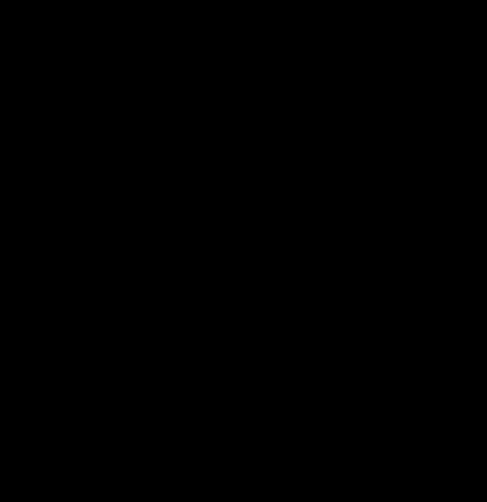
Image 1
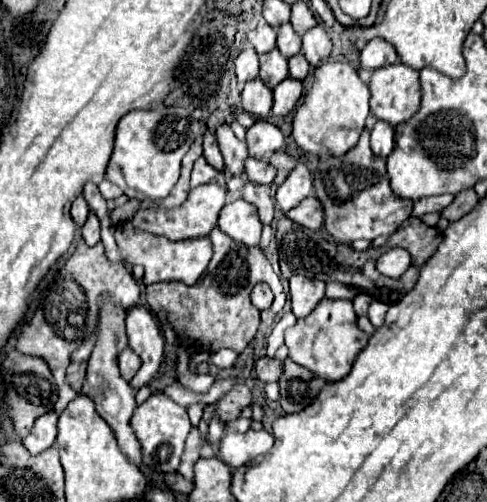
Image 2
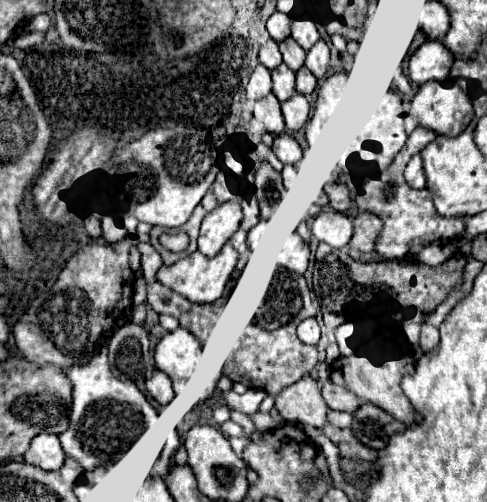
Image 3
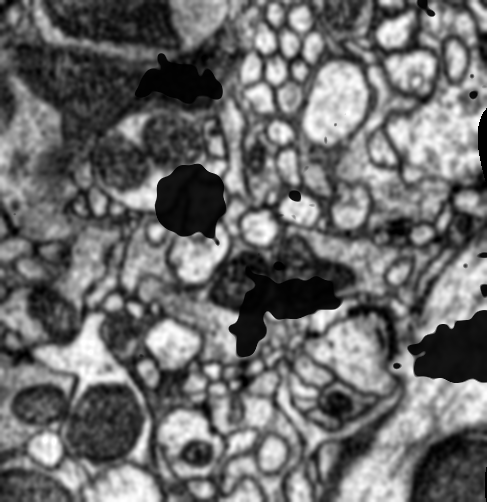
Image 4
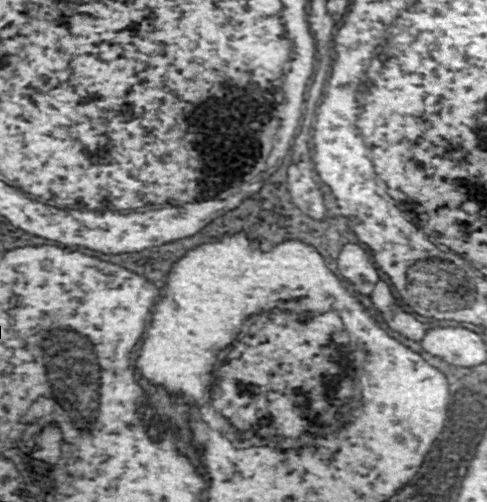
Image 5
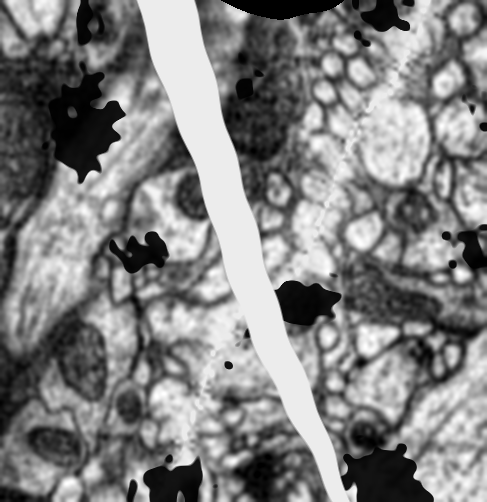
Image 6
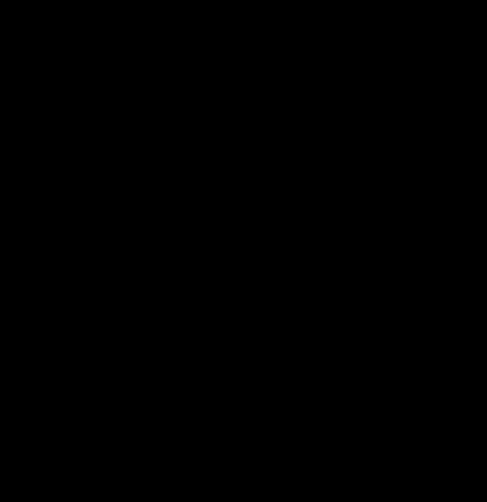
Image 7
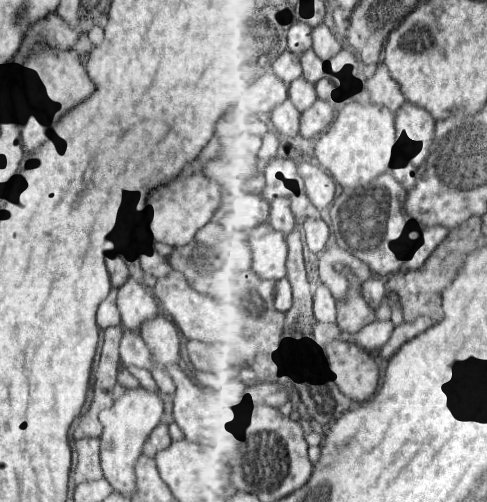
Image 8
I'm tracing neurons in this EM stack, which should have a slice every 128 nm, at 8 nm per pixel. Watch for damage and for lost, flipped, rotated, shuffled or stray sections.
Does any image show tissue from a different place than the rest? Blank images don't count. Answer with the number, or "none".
5

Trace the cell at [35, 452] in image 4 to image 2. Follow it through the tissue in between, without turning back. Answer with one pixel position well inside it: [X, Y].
[45, 434]

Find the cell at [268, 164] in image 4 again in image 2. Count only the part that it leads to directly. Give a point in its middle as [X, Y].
[260, 194]

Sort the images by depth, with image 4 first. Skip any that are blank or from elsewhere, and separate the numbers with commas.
4, 3, 6, 2, 8

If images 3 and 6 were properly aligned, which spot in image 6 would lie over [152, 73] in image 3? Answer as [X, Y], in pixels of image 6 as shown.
[161, 109]

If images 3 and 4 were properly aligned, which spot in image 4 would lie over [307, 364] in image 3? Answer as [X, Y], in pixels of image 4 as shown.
[273, 339]

